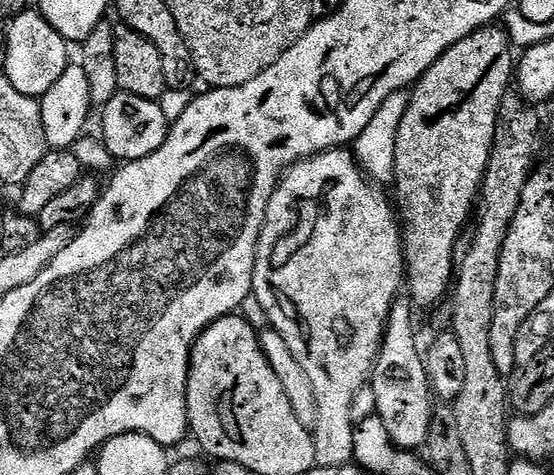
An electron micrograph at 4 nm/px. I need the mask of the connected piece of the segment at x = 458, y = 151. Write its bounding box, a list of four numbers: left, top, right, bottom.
[394,24,514,311]

